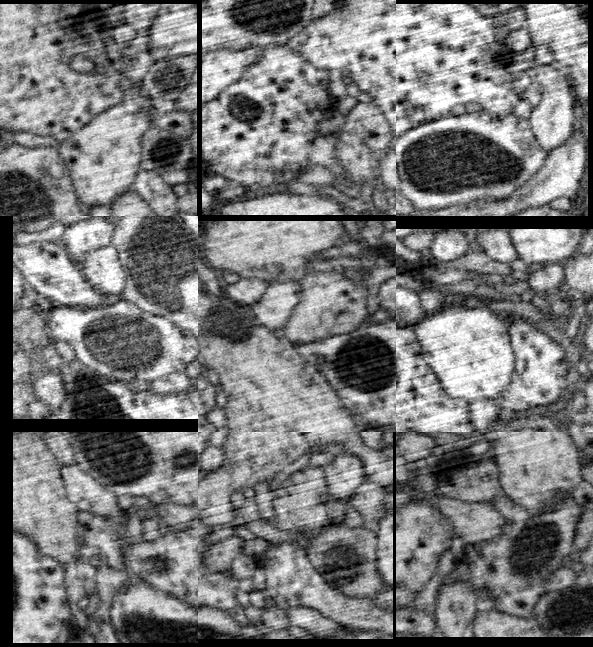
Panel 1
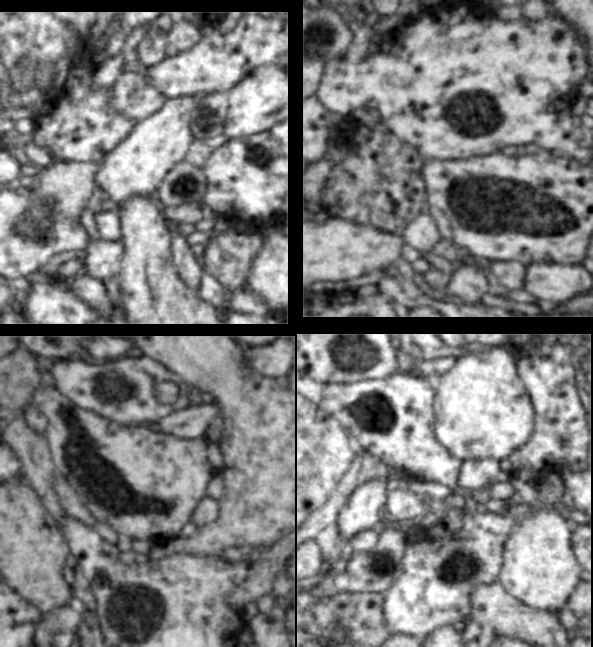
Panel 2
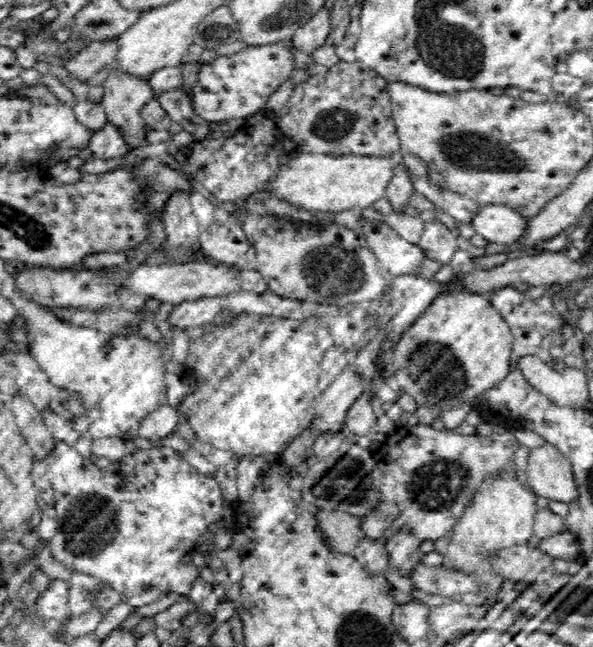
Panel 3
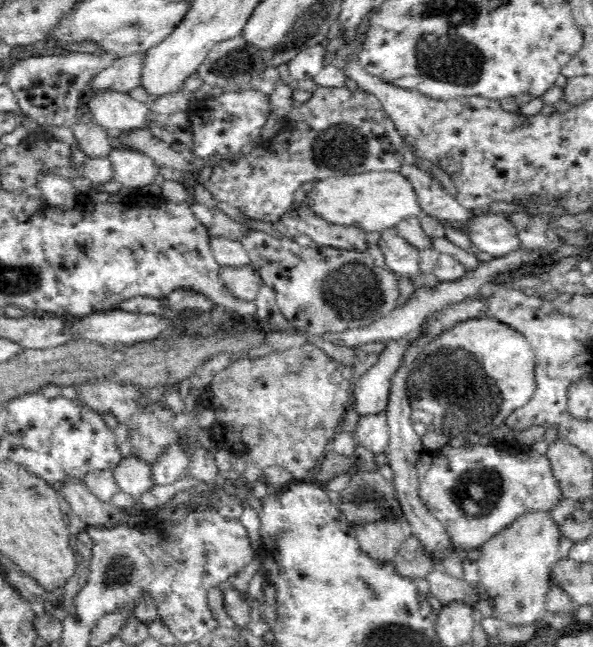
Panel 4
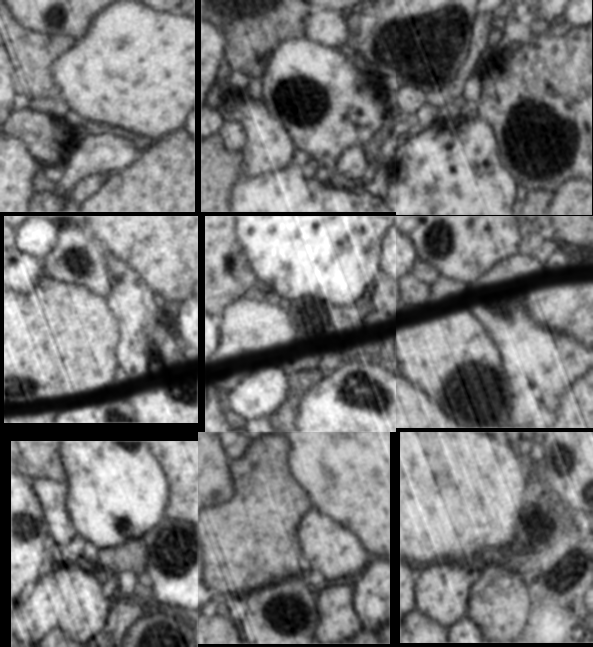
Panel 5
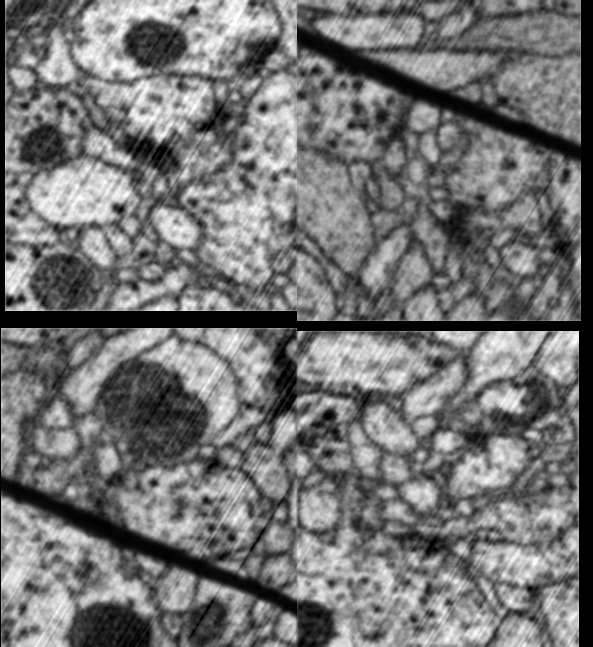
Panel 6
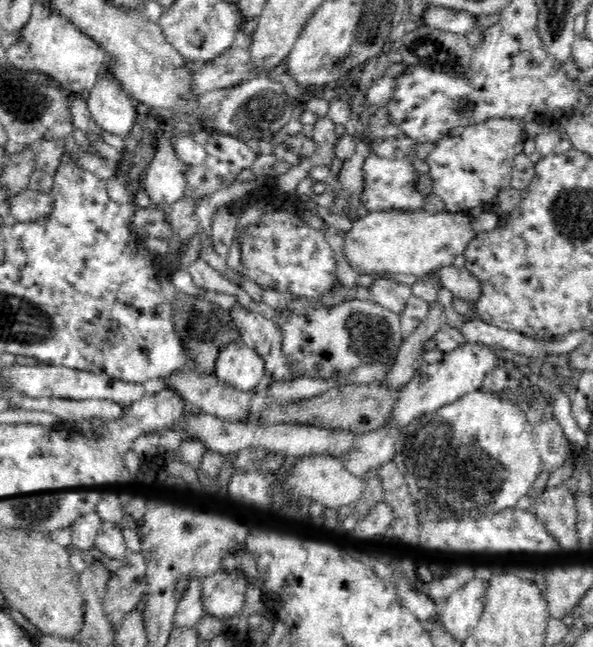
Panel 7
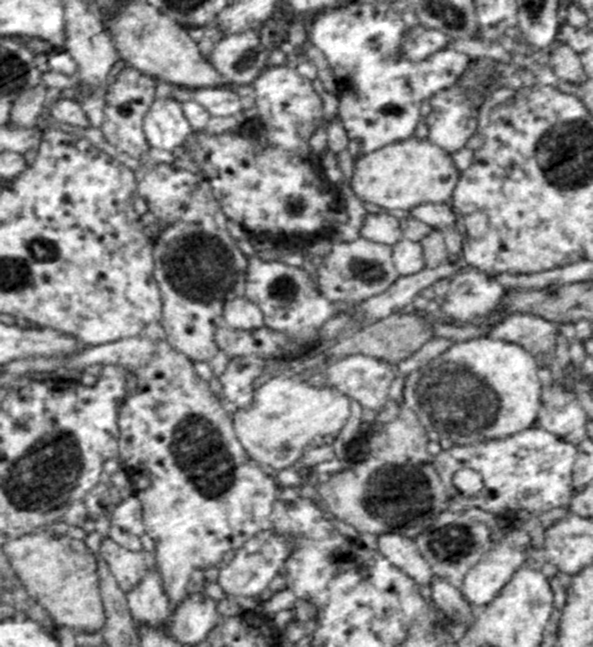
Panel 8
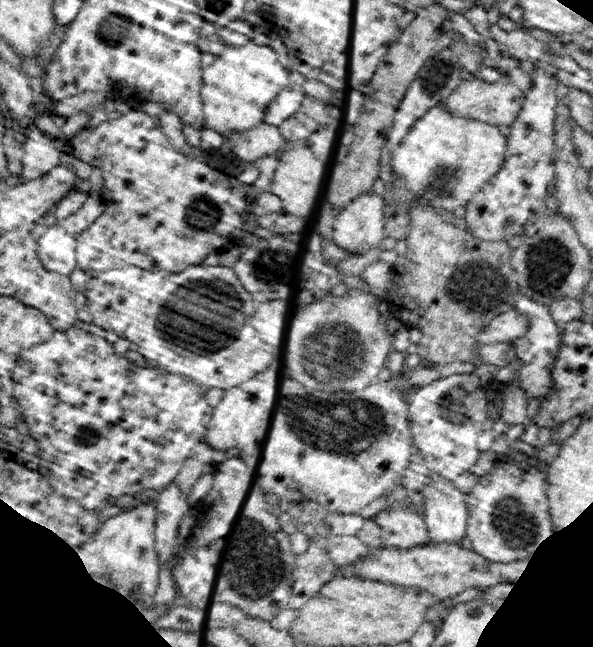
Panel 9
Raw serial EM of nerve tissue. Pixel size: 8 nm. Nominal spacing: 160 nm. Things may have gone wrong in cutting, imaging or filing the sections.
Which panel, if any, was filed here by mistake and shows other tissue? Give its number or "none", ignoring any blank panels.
5

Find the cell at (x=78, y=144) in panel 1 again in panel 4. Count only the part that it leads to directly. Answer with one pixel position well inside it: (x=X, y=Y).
(x=219, y=11)

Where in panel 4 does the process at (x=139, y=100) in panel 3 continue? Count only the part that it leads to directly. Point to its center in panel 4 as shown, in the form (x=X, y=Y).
(x=118, y=111)

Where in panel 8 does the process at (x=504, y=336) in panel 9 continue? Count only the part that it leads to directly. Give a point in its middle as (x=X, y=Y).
(x=402, y=552)

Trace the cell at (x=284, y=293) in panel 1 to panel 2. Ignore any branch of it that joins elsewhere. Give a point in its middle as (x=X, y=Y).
(x=278, y=359)

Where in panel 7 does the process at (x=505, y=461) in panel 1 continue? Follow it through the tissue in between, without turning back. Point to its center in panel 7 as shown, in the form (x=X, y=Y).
(x=507, y=644)

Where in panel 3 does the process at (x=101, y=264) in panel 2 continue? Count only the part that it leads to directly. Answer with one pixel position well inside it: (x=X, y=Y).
(x=109, y=144)

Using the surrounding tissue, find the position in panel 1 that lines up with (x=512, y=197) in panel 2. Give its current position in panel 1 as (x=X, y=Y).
(x=472, y=155)

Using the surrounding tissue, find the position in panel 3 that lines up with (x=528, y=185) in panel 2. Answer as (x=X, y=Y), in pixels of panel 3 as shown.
(x=503, y=130)

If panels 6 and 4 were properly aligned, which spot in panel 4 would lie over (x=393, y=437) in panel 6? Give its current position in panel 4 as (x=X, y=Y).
(x=114, y=99)

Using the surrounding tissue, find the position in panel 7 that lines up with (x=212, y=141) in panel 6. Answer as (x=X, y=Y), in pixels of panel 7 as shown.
(x=514, y=208)

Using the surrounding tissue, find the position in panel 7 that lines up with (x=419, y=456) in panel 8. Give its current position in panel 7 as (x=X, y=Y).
(x=412, y=527)

